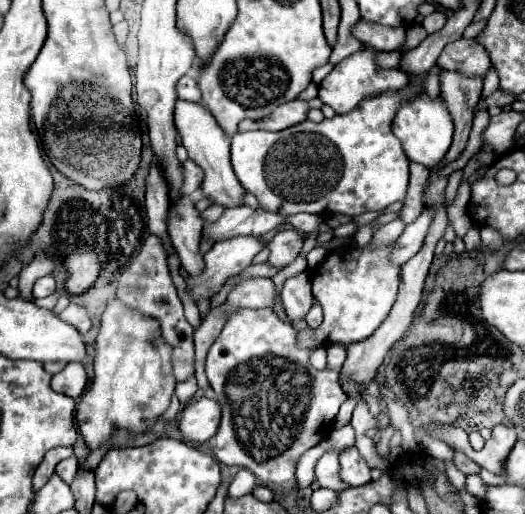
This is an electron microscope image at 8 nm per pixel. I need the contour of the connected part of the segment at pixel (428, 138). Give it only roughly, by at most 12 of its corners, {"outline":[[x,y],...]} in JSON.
{"outline":[[441,98],[399,108],[393,134],[409,162],[433,170],[451,146]]}

